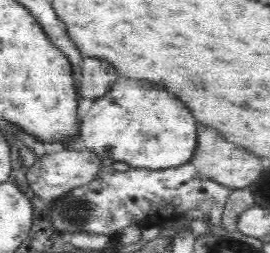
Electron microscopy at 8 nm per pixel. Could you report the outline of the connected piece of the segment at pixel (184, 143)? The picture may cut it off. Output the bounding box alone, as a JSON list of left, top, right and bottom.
[79,77,199,170]

